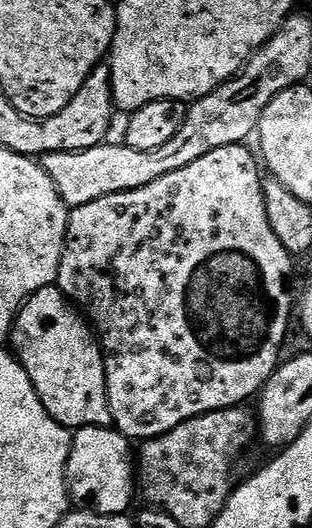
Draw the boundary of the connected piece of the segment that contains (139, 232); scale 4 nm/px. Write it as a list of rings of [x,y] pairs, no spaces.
[[[244,143],[214,149],[214,153],[198,157],[194,165],[174,169],[174,173],[166,173],[166,177],[158,177],[158,181],[142,185],[142,189],[114,193],[110,197],[90,201],[90,205],[75,208],[68,216],[68,236],[64,238],[58,286],[77,308],[82,309],[98,336],[100,350],[104,353],[110,413],[116,430],[130,441],[153,439],[194,417],[238,407],[247,404],[251,395],[252,398],[259,396],[280,363],[280,347],[289,338],[288,322],[294,319],[292,263],[294,256],[285,249],[282,241],[278,241],[274,229],[270,229],[270,217],[266,217],[261,164],[253,148],[251,151]]]

